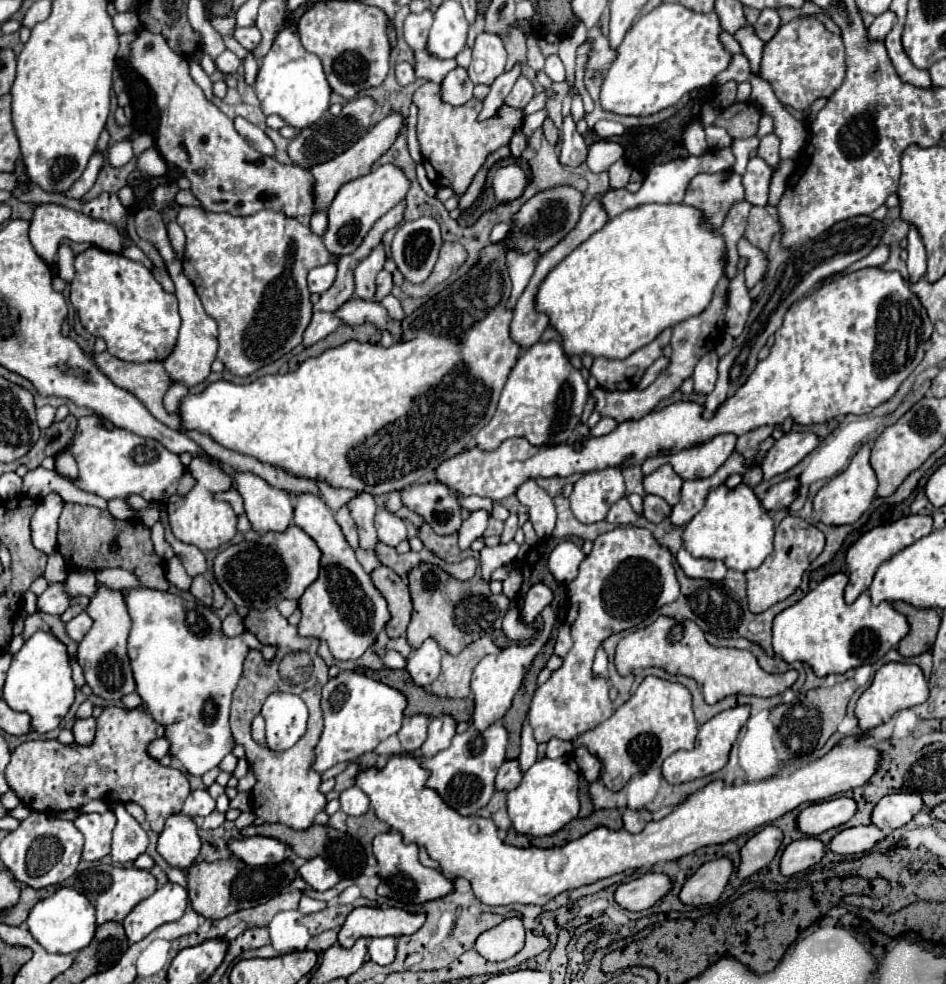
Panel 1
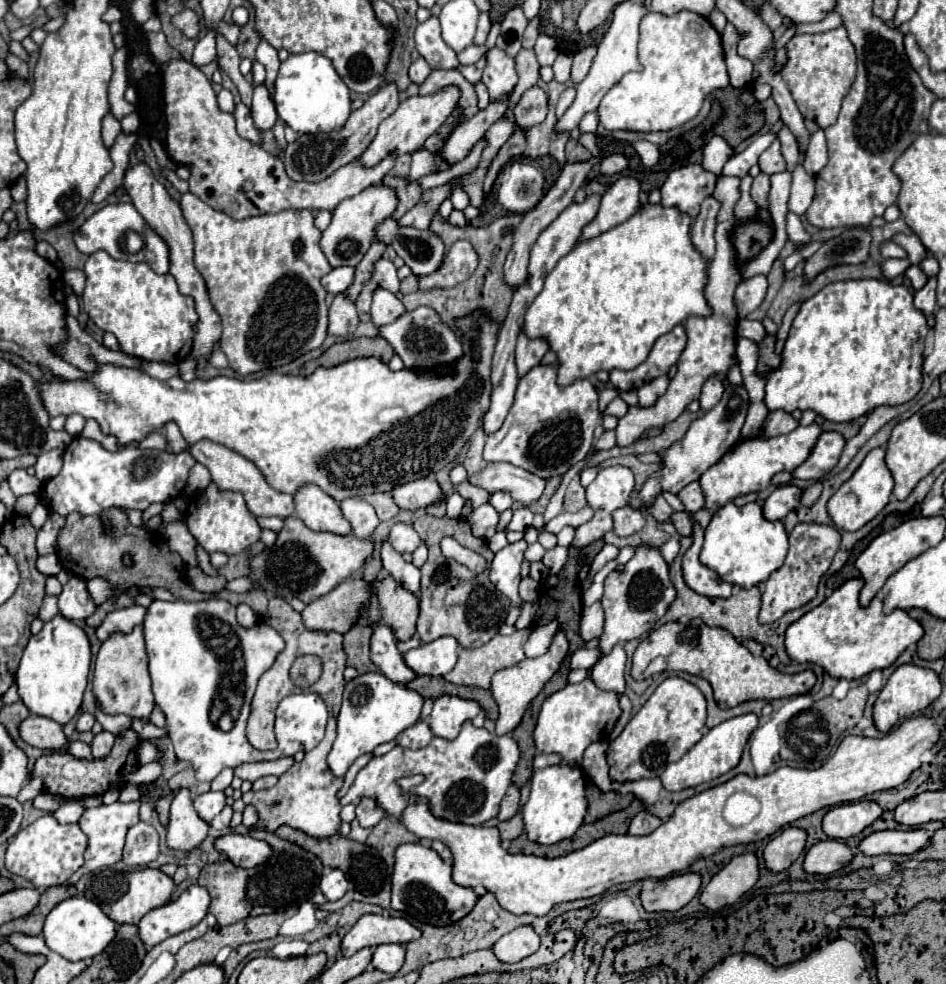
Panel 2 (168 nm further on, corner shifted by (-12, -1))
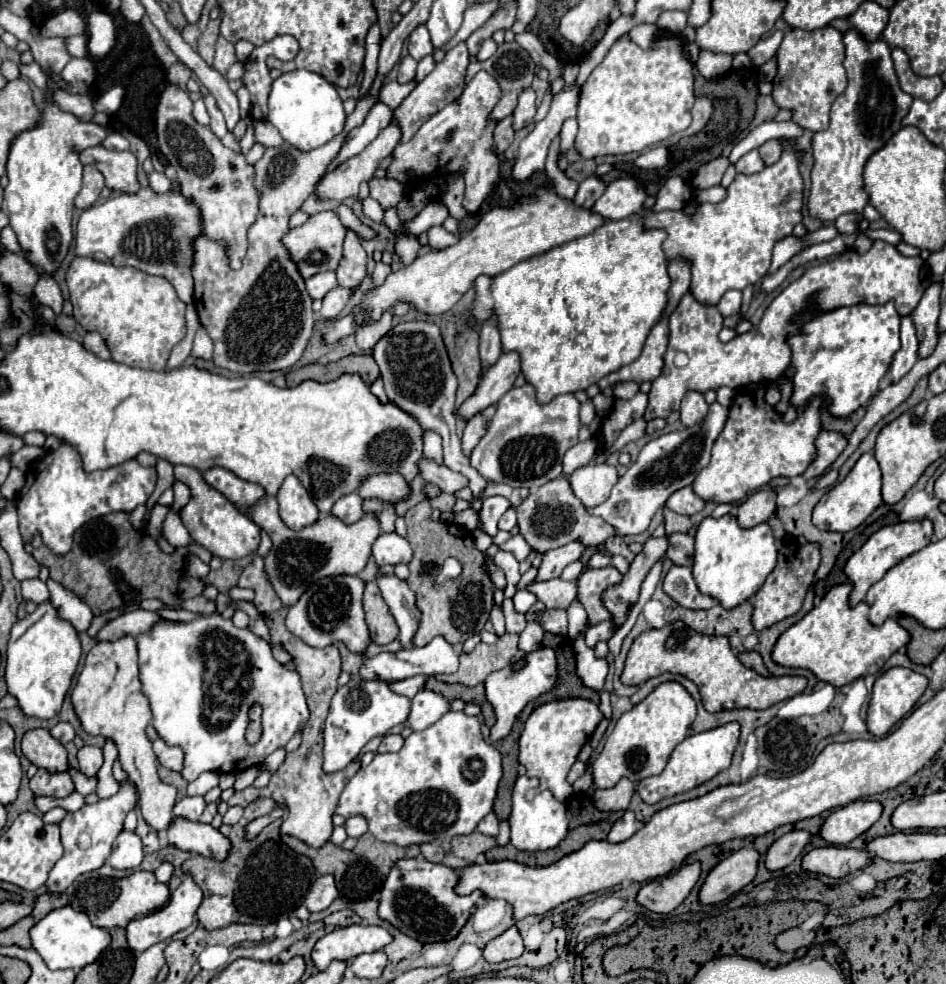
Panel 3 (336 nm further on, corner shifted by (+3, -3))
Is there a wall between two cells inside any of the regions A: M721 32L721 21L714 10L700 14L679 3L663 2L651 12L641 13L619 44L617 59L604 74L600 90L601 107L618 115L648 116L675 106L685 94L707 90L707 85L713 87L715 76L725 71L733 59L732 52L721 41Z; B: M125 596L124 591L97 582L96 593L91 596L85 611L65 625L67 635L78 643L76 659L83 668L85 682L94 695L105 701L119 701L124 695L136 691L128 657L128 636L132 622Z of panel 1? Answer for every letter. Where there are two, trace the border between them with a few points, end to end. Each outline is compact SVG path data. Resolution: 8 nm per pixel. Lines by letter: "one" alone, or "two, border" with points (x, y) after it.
A: one
B: two, border (85, 610), (92, 623), (78, 643)

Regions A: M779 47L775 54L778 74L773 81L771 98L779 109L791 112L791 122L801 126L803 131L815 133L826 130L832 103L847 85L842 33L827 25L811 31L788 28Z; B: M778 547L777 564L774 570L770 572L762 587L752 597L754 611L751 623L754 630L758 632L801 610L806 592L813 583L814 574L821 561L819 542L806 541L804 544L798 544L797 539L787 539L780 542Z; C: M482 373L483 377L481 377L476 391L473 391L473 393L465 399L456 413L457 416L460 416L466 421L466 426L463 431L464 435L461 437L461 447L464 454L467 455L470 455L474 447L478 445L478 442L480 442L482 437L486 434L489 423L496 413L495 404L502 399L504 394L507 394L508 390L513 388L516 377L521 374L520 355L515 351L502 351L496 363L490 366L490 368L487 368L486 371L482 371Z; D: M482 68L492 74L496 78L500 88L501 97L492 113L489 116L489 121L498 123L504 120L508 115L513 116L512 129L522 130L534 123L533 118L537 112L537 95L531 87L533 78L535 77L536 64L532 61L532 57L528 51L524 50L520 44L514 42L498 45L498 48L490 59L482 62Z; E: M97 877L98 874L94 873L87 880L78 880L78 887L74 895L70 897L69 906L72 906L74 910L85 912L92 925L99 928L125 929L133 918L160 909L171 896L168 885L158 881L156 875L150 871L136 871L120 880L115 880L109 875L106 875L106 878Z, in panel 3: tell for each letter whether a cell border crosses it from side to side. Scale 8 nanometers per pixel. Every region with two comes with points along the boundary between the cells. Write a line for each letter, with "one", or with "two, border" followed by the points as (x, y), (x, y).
A: one
B: one
C: two, border (494, 405), (490, 404), (474, 413), (467, 421)
D: two, border (530, 87), (525, 88), (517, 96), (516, 105), (510, 114)
E: one

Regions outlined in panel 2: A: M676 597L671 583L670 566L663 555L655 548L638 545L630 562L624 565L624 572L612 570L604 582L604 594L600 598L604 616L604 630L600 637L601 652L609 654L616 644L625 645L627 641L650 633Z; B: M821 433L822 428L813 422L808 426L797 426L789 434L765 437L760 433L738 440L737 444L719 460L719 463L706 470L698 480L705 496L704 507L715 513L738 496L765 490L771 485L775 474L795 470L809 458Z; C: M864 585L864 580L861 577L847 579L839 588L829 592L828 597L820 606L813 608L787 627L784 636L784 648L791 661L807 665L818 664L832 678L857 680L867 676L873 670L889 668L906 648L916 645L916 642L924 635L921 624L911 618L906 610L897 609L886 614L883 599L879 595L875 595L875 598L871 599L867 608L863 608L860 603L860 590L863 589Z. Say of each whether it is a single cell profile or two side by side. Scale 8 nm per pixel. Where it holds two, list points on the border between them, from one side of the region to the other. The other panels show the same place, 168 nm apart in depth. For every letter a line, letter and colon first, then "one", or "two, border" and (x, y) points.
A: one
B: one
C: one

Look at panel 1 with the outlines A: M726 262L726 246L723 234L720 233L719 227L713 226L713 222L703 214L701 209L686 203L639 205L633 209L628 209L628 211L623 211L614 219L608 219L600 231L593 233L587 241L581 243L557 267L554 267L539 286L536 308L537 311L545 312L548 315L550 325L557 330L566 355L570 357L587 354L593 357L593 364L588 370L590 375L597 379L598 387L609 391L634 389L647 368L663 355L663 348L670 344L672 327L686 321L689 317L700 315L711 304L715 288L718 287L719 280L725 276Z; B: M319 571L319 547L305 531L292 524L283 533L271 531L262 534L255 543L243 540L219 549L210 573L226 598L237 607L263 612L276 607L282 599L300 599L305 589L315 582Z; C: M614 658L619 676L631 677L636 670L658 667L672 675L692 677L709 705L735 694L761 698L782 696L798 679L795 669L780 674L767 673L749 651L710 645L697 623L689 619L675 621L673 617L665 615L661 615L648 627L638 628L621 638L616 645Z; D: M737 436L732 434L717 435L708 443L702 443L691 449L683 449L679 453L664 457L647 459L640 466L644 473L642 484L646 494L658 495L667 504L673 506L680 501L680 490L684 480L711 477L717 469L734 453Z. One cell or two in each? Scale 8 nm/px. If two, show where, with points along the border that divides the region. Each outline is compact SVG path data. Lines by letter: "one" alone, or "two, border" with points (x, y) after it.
A: two, border (671, 328), (665, 328), (653, 340), (622, 359), (607, 356), (593, 358)
B: one
C: one
D: two, border (644, 475), (649, 474), (666, 461), (684, 479)

